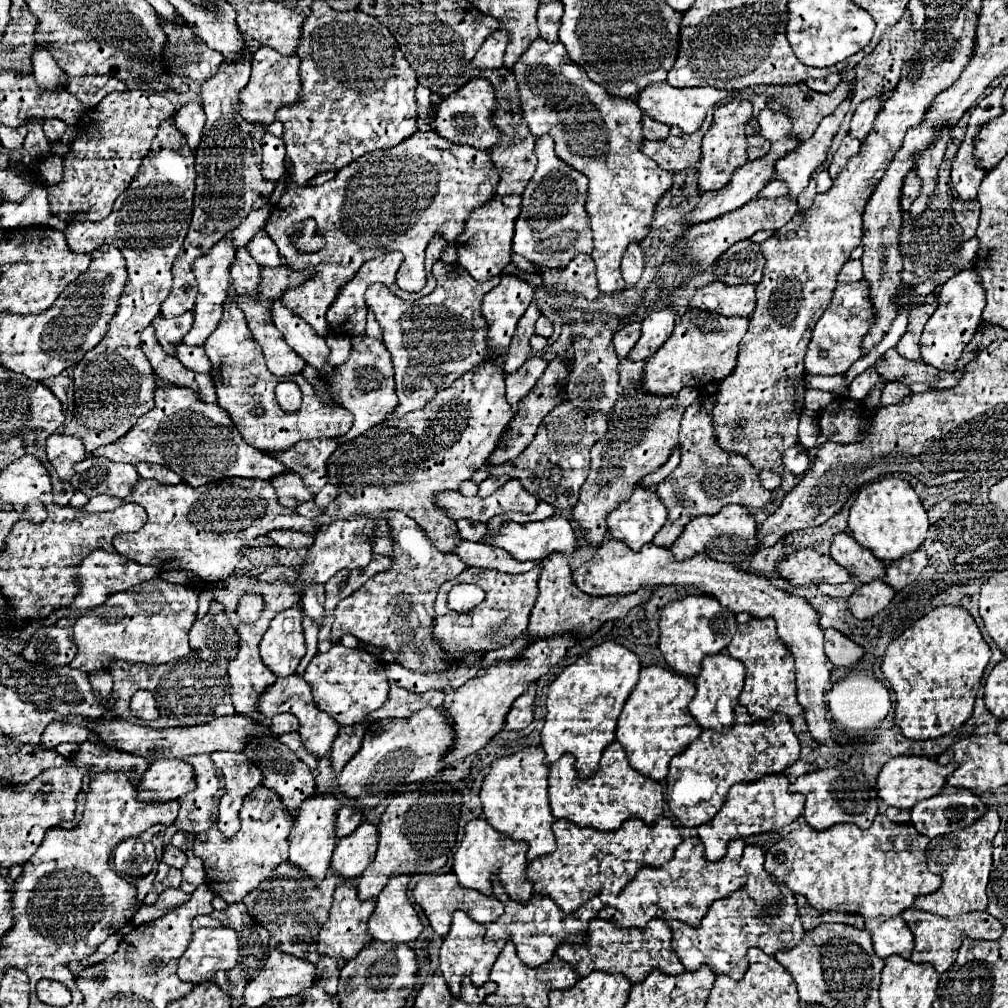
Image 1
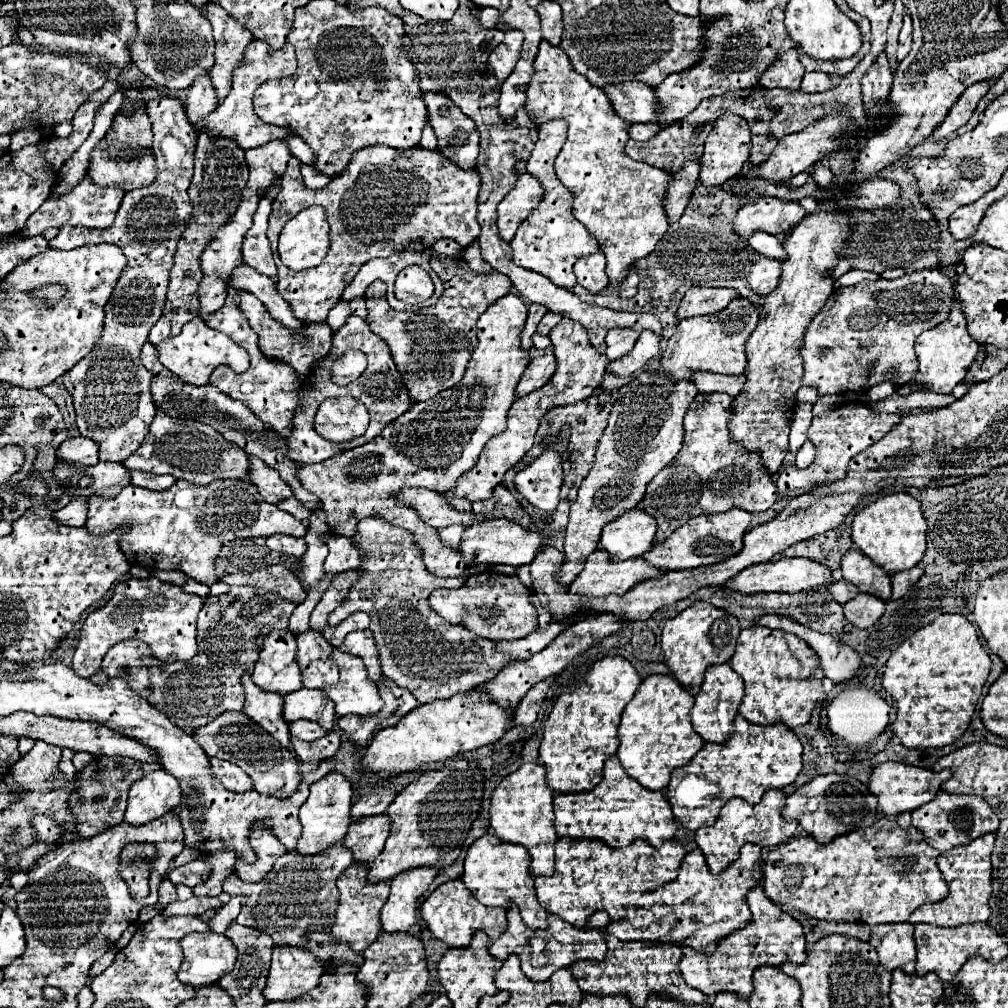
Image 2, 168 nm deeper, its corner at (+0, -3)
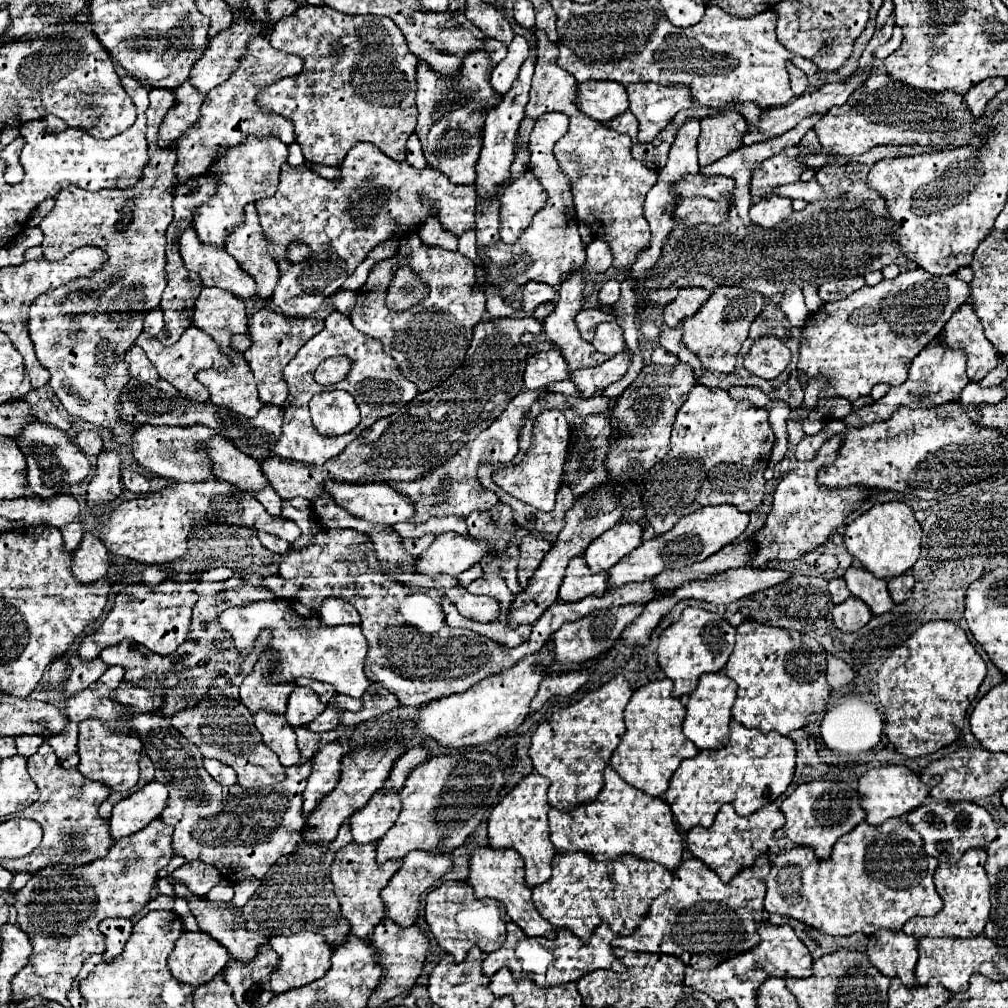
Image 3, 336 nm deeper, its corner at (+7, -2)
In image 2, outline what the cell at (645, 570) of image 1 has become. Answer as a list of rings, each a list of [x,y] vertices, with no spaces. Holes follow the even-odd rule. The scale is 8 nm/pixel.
[[[596,550],[588,560],[584,570],[570,584],[572,594],[582,596],[608,596],[608,594],[626,594],[634,584],[648,578],[662,576],[664,570],[648,566],[648,562],[638,556],[626,562],[612,562],[606,550]]]

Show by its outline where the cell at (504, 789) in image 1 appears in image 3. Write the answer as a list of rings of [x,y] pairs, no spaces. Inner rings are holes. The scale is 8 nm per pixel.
[[[539,773],[523,777],[523,781],[501,799],[501,803],[491,811],[489,817],[489,847],[493,849],[515,849],[525,861],[525,881],[533,889],[551,877],[551,859],[555,855],[553,843],[549,839],[549,803],[547,803],[549,779]]]

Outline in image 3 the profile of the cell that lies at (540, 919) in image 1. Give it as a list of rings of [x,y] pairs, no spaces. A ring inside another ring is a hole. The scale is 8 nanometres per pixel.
[[[513,921],[507,923],[507,941],[501,947],[501,951],[489,953],[483,961],[483,973],[491,977],[499,969],[507,967],[515,979],[521,977],[533,977],[535,985],[539,987],[553,987],[553,985],[563,985],[571,981],[579,981],[583,975],[597,971],[597,969],[611,969],[611,971],[625,971],[625,965],[617,959],[613,951],[613,937],[619,937],[615,931],[611,931],[609,925],[601,925],[597,929],[597,945],[595,943],[581,943],[575,935],[571,935],[567,929],[559,929],[555,939],[545,939],[545,937],[527,937],[521,927],[517,927]]]

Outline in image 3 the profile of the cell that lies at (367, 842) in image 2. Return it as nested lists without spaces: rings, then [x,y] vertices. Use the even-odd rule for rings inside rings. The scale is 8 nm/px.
[[[385,789],[375,793],[369,799],[369,803],[349,819],[353,841],[355,843],[379,841],[393,827],[399,811],[401,811],[399,791]]]

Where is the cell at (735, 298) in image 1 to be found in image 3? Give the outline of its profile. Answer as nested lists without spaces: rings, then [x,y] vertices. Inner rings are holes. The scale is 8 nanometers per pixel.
[[[699,287],[681,289],[679,295],[663,309],[663,317],[661,317],[663,323],[667,327],[677,327],[679,321],[697,313],[697,309],[709,299],[709,295],[711,293],[707,289],[699,289]]]

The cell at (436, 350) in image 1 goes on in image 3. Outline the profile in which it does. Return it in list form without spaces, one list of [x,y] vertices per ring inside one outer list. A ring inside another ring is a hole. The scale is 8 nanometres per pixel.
[[[411,233],[401,241],[397,253],[399,259],[395,263],[393,259],[385,259],[375,265],[377,269],[369,273],[369,279],[359,291],[349,319],[355,329],[383,343],[385,353],[395,359],[399,371],[409,381],[413,381],[419,391],[429,391],[441,385],[463,363],[465,353],[471,345],[473,327],[483,319],[485,313],[485,293],[473,289],[475,265],[459,251],[429,247],[419,239],[417,233]],[[403,259],[407,259],[409,269],[427,275],[431,293],[405,311],[393,311],[387,307],[385,285],[381,285],[379,279],[391,279],[393,265],[395,269],[401,267]]]

